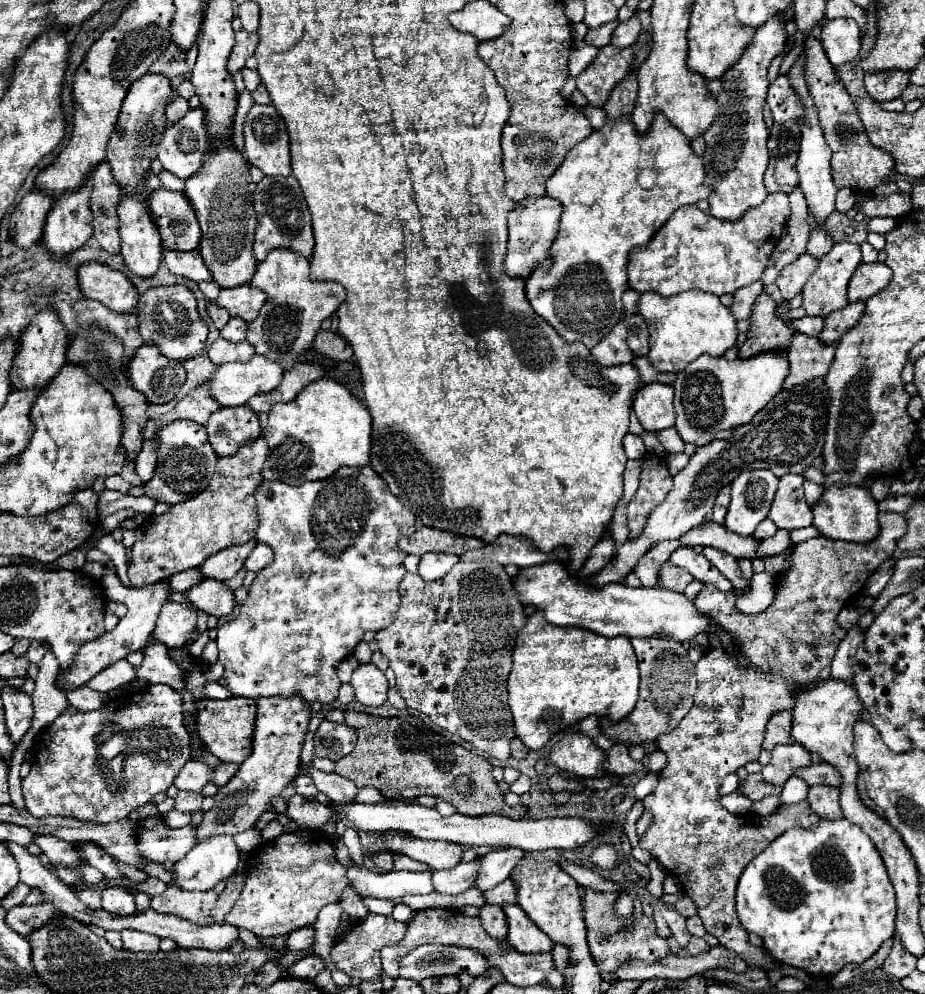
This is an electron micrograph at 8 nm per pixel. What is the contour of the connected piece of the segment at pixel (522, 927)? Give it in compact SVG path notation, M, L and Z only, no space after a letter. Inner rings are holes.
M507 903L503 905L503 911L509 925L509 945L513 945L521 953L545 953L553 949L553 941L539 927L535 927L535 923L525 915L519 905Z

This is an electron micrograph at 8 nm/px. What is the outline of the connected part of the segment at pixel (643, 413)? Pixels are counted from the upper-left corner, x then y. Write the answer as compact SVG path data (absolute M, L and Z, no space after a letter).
M649 383L645 385L633 401L633 411L645 431L661 431L673 427L675 407L673 407L673 385Z

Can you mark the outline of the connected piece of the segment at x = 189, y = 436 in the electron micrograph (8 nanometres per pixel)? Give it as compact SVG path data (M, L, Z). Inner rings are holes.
M175 421L165 425L159 431L157 439L159 439L159 461L153 481L143 485L145 495L161 503L175 505L201 493L209 485L209 479L213 477L217 465L217 455L207 439L205 427L201 427L195 421Z

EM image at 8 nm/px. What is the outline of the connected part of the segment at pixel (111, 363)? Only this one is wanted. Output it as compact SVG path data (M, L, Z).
M85 327L81 331L77 331L77 337L73 339L71 347L67 349L67 361L71 363L85 363L87 367L87 373L93 375L99 383L105 385L107 391L111 391L111 395L115 397L115 403L123 409L125 413L125 427L123 427L123 439L121 439L121 445L127 453L127 459L129 461L135 461L137 453L141 451L141 445L143 445L143 429L145 429L145 423L147 423L147 399L145 395L141 395L139 391L135 391L131 385L129 385L129 379L123 375L125 371L121 371L121 359L123 359L123 347L121 343L107 335L105 331L97 329L97 327Z

